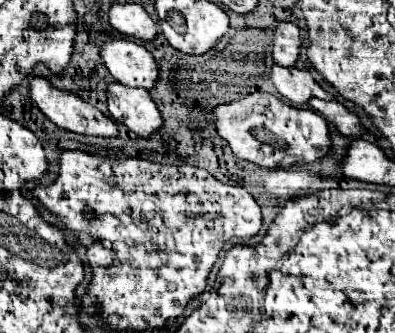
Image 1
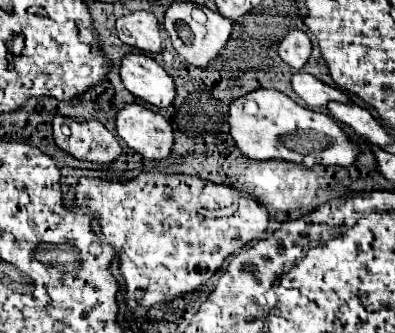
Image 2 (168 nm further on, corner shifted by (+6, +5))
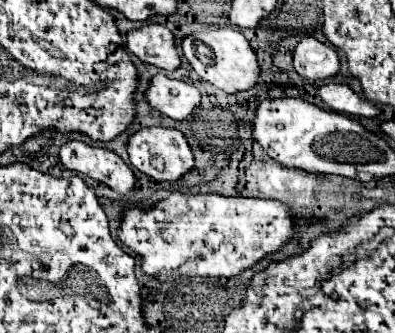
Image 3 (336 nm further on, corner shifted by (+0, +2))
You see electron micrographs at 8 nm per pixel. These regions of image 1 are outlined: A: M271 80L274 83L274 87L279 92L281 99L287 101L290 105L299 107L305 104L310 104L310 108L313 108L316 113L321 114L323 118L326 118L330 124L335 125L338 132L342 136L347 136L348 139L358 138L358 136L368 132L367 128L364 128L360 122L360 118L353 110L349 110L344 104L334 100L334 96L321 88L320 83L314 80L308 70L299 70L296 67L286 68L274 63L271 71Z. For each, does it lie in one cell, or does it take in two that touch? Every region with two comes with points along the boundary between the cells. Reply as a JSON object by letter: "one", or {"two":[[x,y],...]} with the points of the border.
{"A":{"two":[[334,100],[312,97],[309,102]]}}

